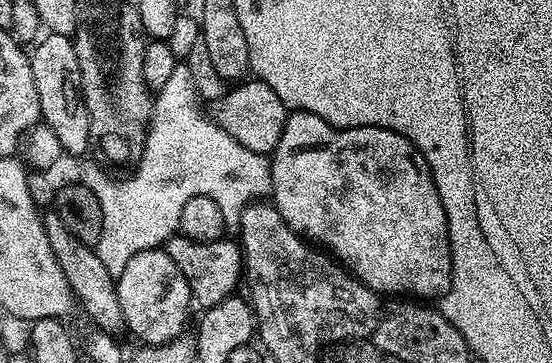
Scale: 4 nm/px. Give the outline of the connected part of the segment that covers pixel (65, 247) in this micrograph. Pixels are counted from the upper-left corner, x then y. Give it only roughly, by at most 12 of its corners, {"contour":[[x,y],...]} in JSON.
{"contour":[[44,215],[74,299],[103,334],[125,330],[115,277],[94,247]]}

